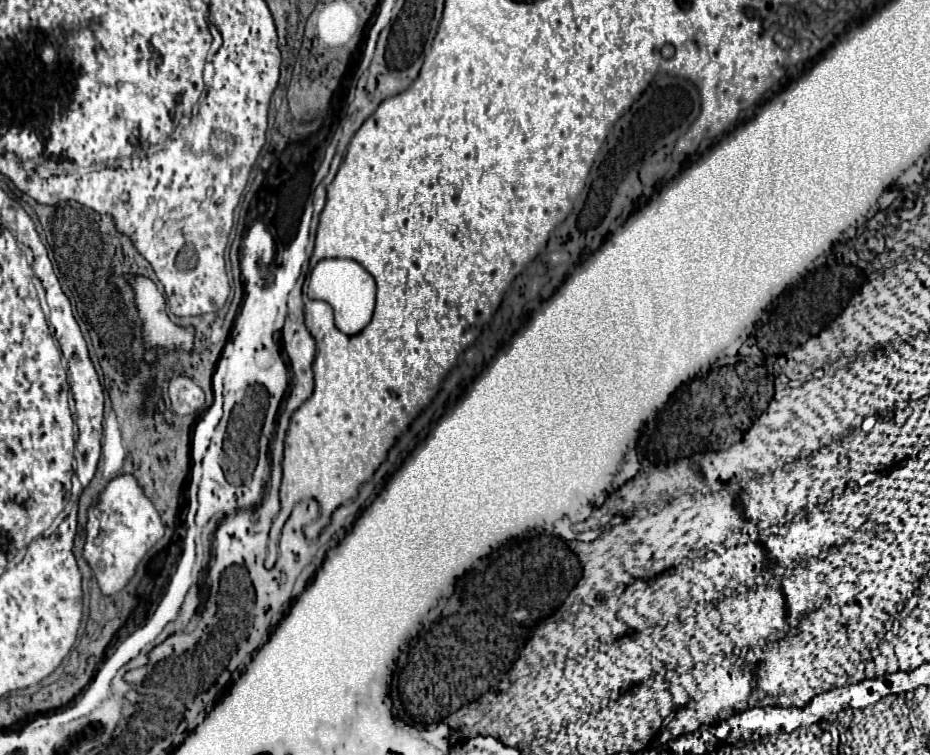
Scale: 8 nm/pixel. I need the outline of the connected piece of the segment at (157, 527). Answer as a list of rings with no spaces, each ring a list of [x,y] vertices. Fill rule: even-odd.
[[[119,474],[107,482],[97,504],[87,510],[87,542],[83,558],[91,566],[97,584],[105,596],[123,590],[135,576],[135,570],[149,548],[163,538],[165,526],[153,502],[145,496],[133,474]]]

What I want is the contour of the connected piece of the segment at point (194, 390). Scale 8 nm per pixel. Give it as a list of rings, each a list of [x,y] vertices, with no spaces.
[[[173,378],[169,382],[169,398],[175,414],[195,414],[205,404],[203,390],[191,378]]]

